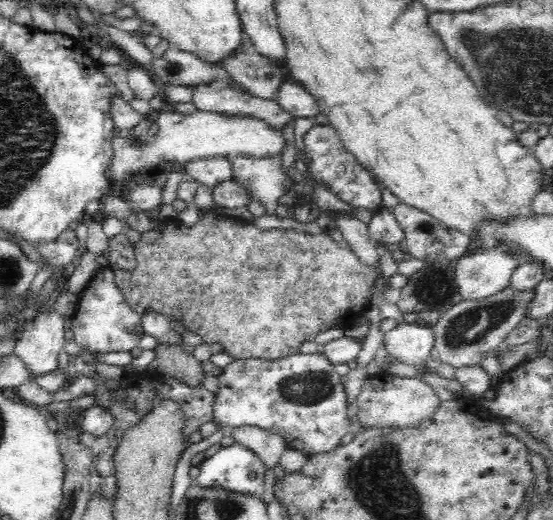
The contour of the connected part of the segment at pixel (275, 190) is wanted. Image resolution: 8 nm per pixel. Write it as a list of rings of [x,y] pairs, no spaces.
[[[236,157],[232,160],[232,182],[238,184],[246,197],[266,207],[268,213],[281,212],[278,199],[290,190],[293,178],[282,171],[282,158],[252,159]]]

